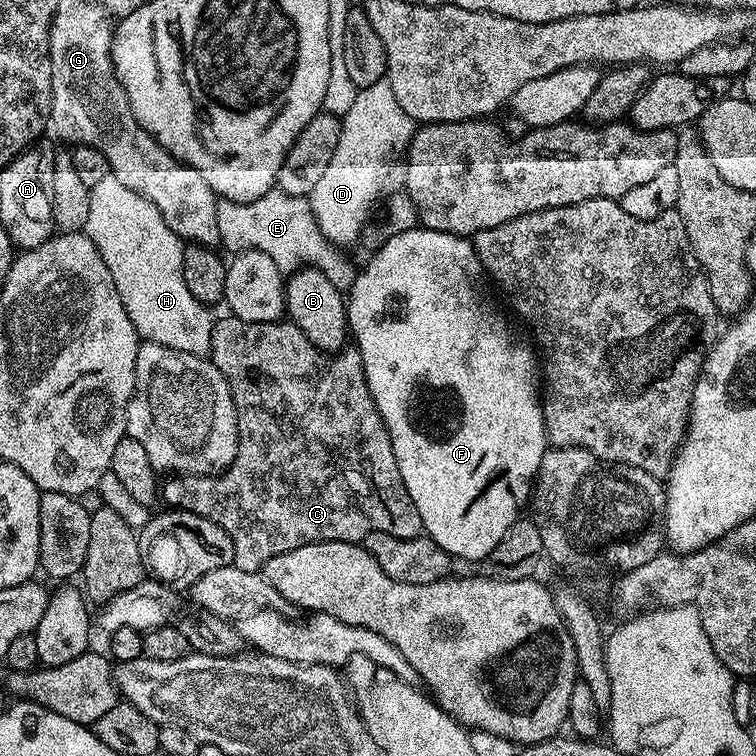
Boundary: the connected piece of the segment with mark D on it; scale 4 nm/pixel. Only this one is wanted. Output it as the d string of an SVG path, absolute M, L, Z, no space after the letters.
M386 78L357 89L353 105L341 117L333 157L308 197L317 224L329 242L346 248L360 240L374 200L404 192L407 167L406 159L401 156L407 153L417 127L417 121L399 105L394 88Z

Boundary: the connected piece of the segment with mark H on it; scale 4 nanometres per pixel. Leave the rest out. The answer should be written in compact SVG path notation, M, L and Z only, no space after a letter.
M111 174L102 178L102 182L90 188L88 193L90 214L86 217L83 233L90 238L90 242L94 242L98 254L102 254L102 262L106 262L110 278L114 278L118 298L122 298L122 306L126 306L126 314L130 314L130 322L134 322L136 333L144 340L170 346L172 350L207 357L212 351L213 309L198 302L198 298L190 294L186 278L182 278L185 241L178 234L174 234L170 226L166 226L166 218L158 214L158 206L154 206L154 202L146 202L142 194L130 190L130 186L118 182L118 178Z

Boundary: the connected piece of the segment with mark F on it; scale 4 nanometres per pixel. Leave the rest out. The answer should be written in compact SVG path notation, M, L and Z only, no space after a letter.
M415 226L406 229L405 232L389 235L373 252L376 253L369 258L368 265L355 273L355 280L346 292L350 336L355 347L359 348L362 354L364 373L366 382L370 386L370 394L378 406L378 414L382 414L382 418L386 422L386 430L390 434L390 442L394 446L394 458L398 462L402 482L406 486L414 506L418 506L418 514L422 518L424 532L457 561L483 562L490 554L490 550L494 550L494 546L498 546L498 542L502 542L502 534L506 534L506 530L510 530L510 526L515 520L521 519L520 507L523 504L525 507L529 503L536 471L546 451L544 409L542 396L538 391L537 353L531 343L529 343L530 345L523 344L512 333L511 326L500 317L499 310L476 289L475 280L482 276L482 269L471 239L430 230L423 226Z

